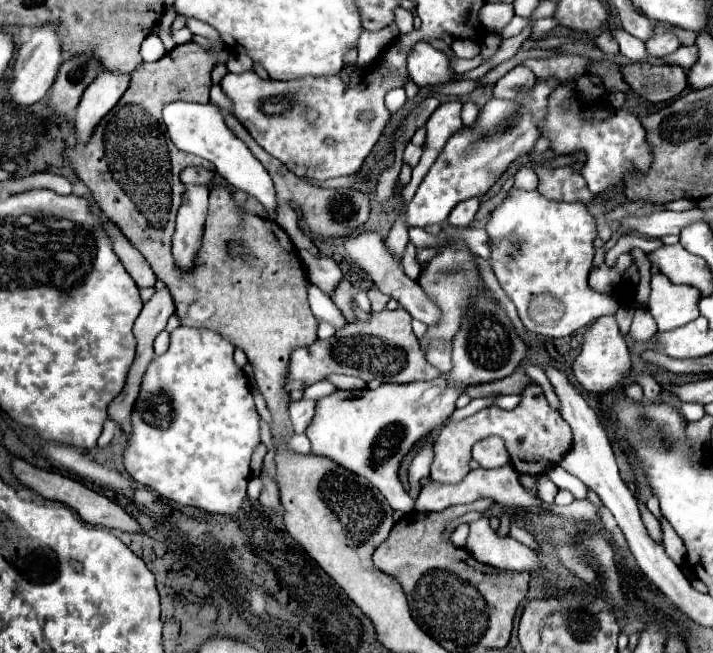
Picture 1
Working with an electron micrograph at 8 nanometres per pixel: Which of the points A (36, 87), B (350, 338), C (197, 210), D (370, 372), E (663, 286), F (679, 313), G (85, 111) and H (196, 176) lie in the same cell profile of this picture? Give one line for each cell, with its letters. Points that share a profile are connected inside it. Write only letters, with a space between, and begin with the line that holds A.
A
B D
C
E F
G
H

